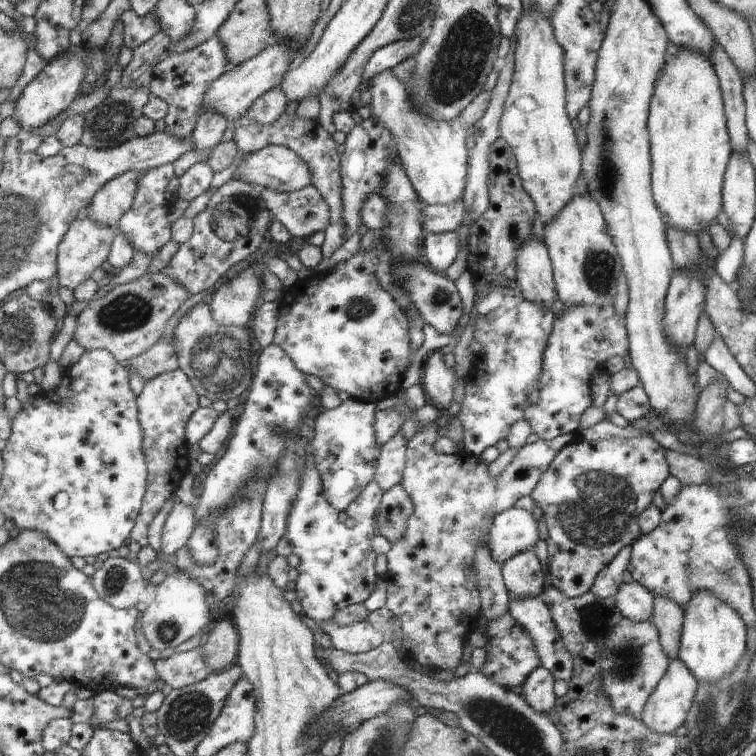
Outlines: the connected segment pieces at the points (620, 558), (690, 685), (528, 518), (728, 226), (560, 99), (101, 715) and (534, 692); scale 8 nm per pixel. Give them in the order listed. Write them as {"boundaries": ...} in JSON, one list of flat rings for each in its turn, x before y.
{"boundaries":[[[624,546,618,554,616,560,612,560,604,570,598,572,594,584,590,591,598,598,605,600,613,597,618,592,618,587,622,584,622,574,626,572,631,557,632,546]],[[678,657,673,658,664,676,656,685,652,696,650,696,640,721,658,734,672,735,674,730,680,728,685,723,686,714,692,708,698,685,699,680,684,662]],[[515,507,506,509,495,518,493,524,493,557,505,565,517,554,536,548,540,538,540,526,532,511]],[[724,208,718,212,717,221,728,232,731,241,727,250,716,259,715,271,726,282,734,282,743,262,744,244,742,238,736,234,730,218]],[[534,4,531,6,532,10,521,17,517,29,515,75,501,122,501,137,514,148,526,190,534,198,534,202,537,202,542,221,547,225,558,214,563,213,576,196,574,186,578,186,578,178,583,173,583,149,580,148,583,141,578,140,581,130,572,126,569,113,565,48,558,42,553,20,540,9,534,9]],[[116,689,104,690,95,694,97,711,93,718,93,724,100,729,103,724,115,720,127,719,135,711,135,701,116,693]],[[542,665,529,676,529,680,522,687,521,693,534,708,550,714,555,709,559,699,556,696,556,690,554,690,556,680,555,674,552,674,549,668]]]}

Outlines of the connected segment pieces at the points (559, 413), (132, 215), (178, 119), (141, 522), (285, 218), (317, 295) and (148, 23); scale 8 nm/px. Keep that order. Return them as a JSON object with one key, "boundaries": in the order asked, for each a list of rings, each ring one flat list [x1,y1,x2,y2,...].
{"boundaries":[[[612,305,566,306,557,316,546,353,545,372,541,384,530,395,531,404,527,409,527,419,540,438,554,440,578,435,582,416,593,405,590,389,593,370,590,368,600,366,600,356,614,354,629,360,626,324,625,318,619,317]],[[172,163,147,171,140,181,133,207,119,222,118,230,130,237,137,251,154,256,168,242,172,242,173,240,174,223,170,224,169,202,166,200,166,194,168,194,168,186,170,186,170,182,172,182,174,176,176,176,176,168,174,168]],[[216,35,198,45,196,49,169,53,166,58,158,62,158,66,154,66,149,90,152,90,154,97,169,102,169,113,165,118,168,132,179,139,189,139,194,135,200,120,200,109,205,105,205,96,212,83,229,71,228,61,226,47,219,39,219,35]],[[181,368,149,380,144,392,137,399,140,409,139,417,145,432,143,447,149,466,149,485,145,503,130,542,118,549,119,556,124,558,130,556,132,549,147,547,150,544,150,526,154,518,166,508,170,498,174,498,174,494,180,490,180,480,190,470,188,464,191,459,191,442,187,437,187,426,190,420,201,408,217,405,196,390,186,371]],[[314,184,293,193,254,186,261,190,274,218,296,238,310,238,318,232,326,232,333,224,332,207]],[[374,247,367,254,364,254,360,250,353,258,344,262,346,264,336,270,328,270,328,272,323,272,319,276,316,275,310,279,298,280,294,287,284,290,284,296,280,302,283,313,279,320,279,329,275,344,281,346,290,355,290,358,298,365,299,369,305,373,318,376,326,385,331,385,336,391,345,390,350,396,371,403,377,403,380,400,392,398,392,396,400,396,403,391,402,384,406,380,406,370,408,370,408,366,410,366,415,354,414,348,412,348,412,340,410,340,412,322,405,310,396,302,396,299,379,284,377,272,382,268,382,264]],[[133,8,126,11,120,19,125,25,125,44,133,50,152,40,161,30,161,20,157,11,148,16,140,16]]]}

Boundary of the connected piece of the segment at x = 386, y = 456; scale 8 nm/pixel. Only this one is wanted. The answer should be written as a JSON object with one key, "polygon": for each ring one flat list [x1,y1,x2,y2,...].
{"polygon":[[400,431,383,447,380,465,377,468,377,483,387,493,395,486,402,485,405,480,405,470,409,460,409,442]]}

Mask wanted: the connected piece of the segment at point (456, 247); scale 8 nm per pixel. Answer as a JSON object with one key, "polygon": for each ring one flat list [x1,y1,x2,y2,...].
{"polygon":[[427,232,424,240,424,258,429,266,445,273,460,256,461,236,457,232,434,234]]}

